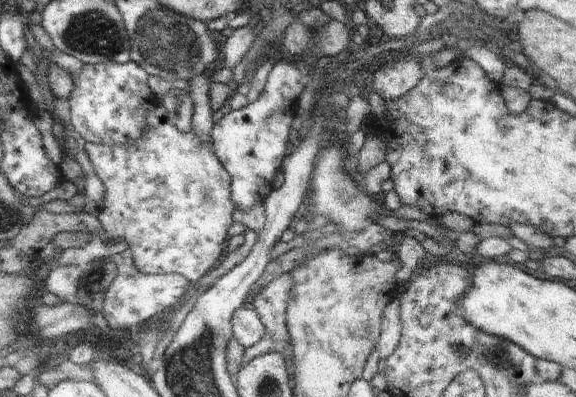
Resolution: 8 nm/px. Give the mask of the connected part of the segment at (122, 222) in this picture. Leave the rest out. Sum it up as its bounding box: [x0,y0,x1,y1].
[85,105,236,285]

